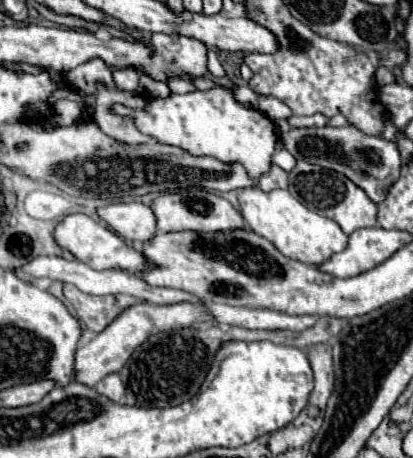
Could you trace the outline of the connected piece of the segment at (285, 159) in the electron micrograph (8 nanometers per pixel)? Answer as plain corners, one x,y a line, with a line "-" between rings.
278,140
278,144
276,144
276,152
274,152
274,156
272,156
272,162
274,162
276,166
284,168
286,172
290,172
290,170
294,168
294,164
296,164
294,156
284,148
284,144
282,144
280,140

